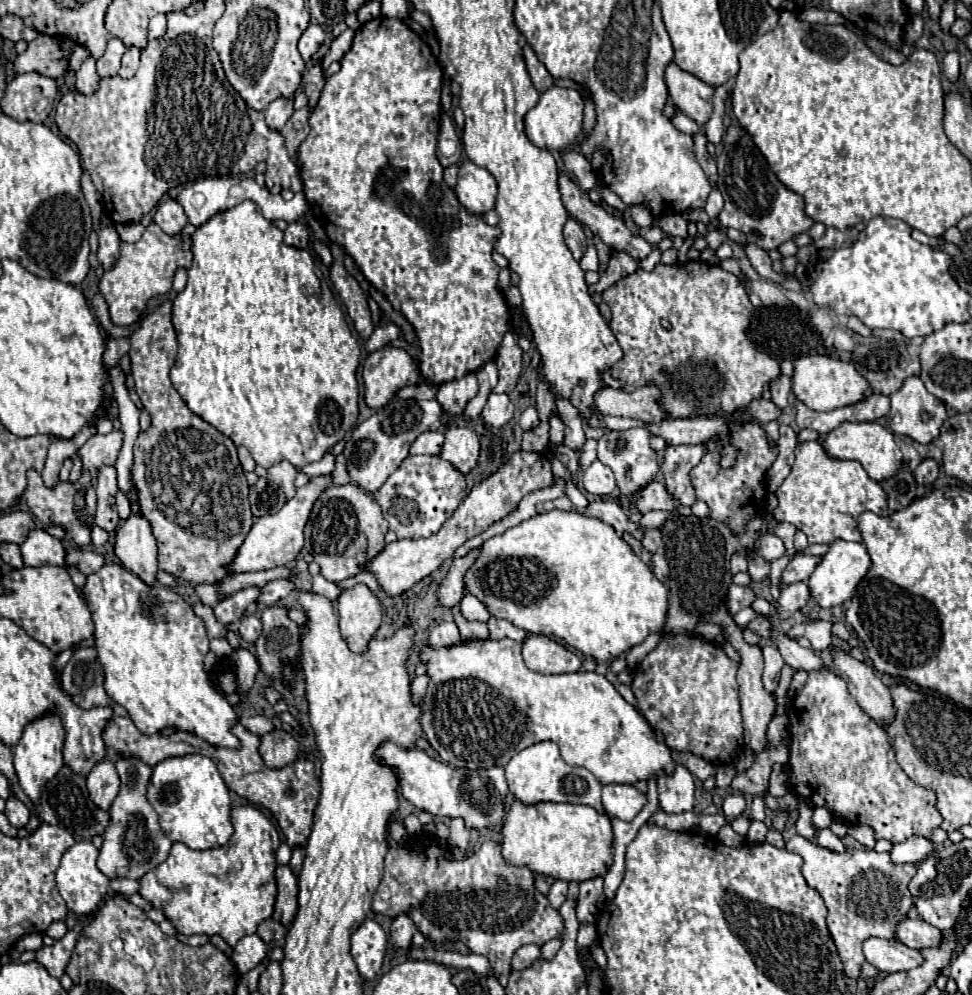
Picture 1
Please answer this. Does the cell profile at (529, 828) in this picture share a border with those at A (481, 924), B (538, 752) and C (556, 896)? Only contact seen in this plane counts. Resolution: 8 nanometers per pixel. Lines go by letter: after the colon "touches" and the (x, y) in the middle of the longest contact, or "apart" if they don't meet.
A: touches (511, 863)
B: touches (561, 802)
C: touches (560, 879)

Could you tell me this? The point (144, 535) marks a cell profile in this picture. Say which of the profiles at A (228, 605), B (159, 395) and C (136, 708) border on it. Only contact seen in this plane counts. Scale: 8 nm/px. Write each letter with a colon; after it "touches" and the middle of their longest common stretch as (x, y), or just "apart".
A: apart
B: touches (153, 536)
C: touches (137, 575)

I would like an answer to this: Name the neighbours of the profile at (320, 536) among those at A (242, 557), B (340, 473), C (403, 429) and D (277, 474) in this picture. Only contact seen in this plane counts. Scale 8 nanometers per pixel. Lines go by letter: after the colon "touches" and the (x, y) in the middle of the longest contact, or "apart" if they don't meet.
A: touches (309, 515)
B: touches (339, 485)
C: touches (361, 489)
D: apart

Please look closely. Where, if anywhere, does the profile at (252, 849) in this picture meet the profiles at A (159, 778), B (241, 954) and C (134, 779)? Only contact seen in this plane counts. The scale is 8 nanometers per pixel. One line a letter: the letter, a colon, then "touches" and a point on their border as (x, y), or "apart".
A: touches (215, 845)
B: touches (243, 936)
C: touches (158, 864)

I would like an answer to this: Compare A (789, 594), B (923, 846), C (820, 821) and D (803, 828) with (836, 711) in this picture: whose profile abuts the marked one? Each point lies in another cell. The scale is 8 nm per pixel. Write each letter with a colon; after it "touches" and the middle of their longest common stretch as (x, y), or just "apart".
A: apart
B: touches (912, 835)
C: touches (826, 809)
D: touches (807, 800)

